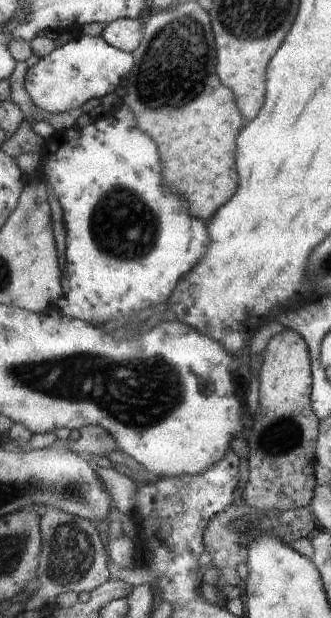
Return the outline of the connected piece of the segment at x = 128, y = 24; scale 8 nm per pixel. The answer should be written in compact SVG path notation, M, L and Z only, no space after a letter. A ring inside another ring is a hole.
M122 18L105 26L101 36L109 45L113 45L121 51L133 53L141 45L143 29L141 21L134 18Z

